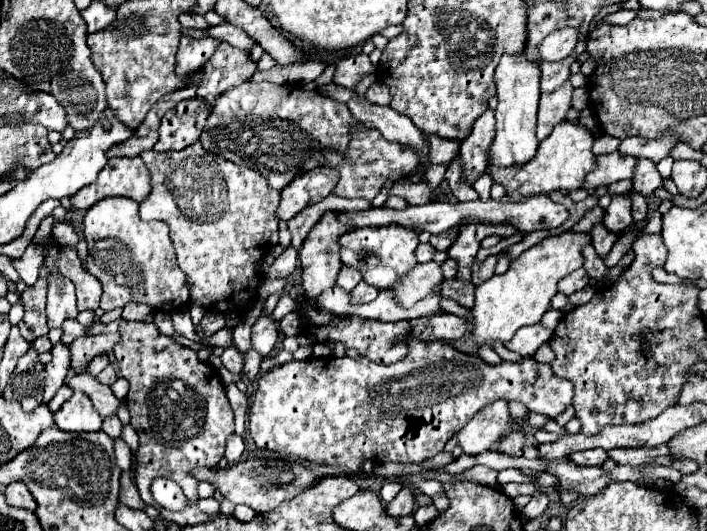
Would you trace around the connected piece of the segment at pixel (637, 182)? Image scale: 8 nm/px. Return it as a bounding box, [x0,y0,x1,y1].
[634,159,662,195]

